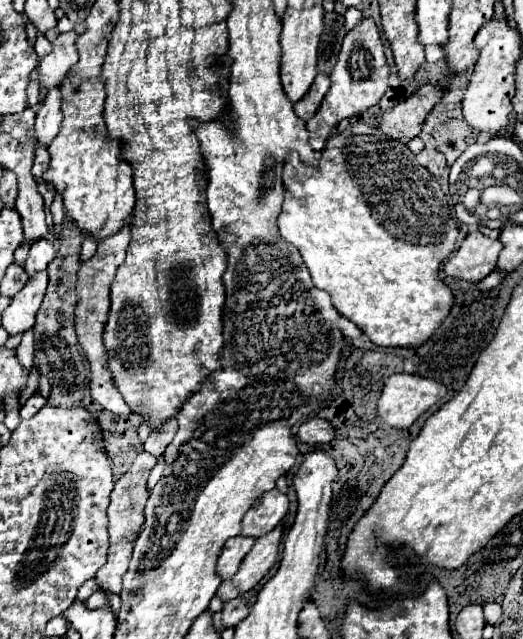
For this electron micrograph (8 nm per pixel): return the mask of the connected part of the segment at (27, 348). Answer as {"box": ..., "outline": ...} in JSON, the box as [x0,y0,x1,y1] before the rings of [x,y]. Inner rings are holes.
{"box":[16,329,34,371],"outline":[[[32,329],[22,333],[22,341],[16,349],[16,357],[20,357],[20,363],[30,371],[32,361],[34,361],[34,331]]]}

